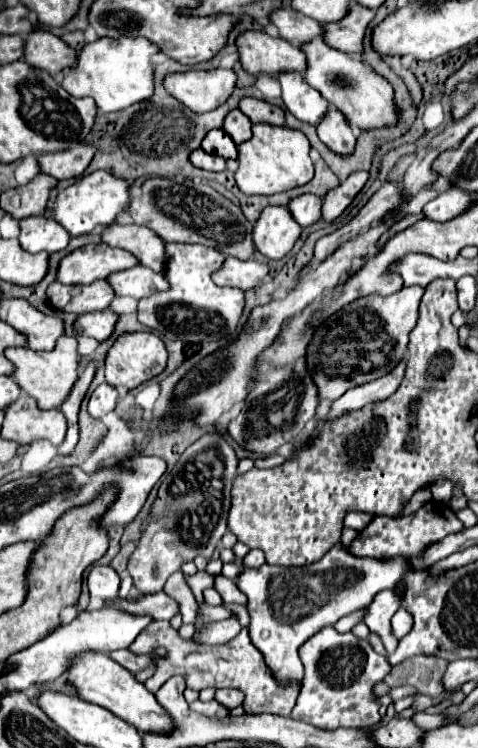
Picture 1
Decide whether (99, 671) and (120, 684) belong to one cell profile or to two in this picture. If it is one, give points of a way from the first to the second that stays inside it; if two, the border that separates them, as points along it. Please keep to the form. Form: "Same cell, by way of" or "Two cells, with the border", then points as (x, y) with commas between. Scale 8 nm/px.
Same cell, by way of (112, 675)

